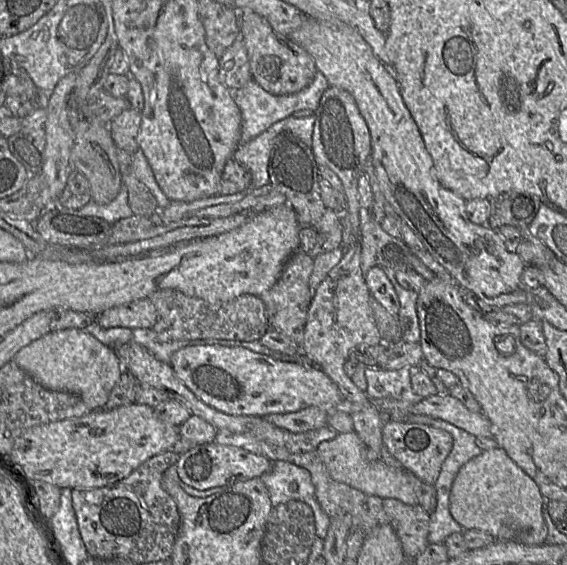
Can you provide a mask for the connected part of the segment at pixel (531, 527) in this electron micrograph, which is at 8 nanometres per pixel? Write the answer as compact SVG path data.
M499 447L482 451L458 471L449 495L454 520L467 530L491 534L496 541L515 541L525 545L546 543L547 527L538 485Z

